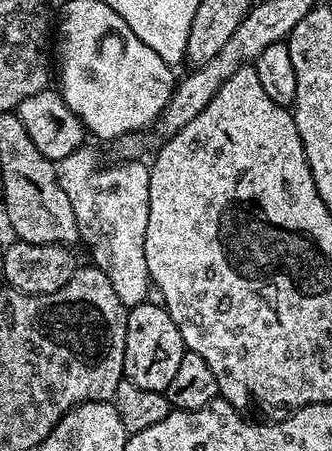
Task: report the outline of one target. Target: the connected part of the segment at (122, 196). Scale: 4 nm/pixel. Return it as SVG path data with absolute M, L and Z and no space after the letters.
M86 144L79 146L76 152L64 156L64 160L57 163L58 183L60 184L60 188L64 188L69 202L72 203L72 212L76 212L76 224L78 225L78 236L81 245L86 245L94 253L94 258L92 258L93 265L105 272L108 276L108 284L112 284L112 289L116 291L116 296L120 296L120 300L124 305L128 308L131 306L139 306L140 303L147 301L152 285L150 273L148 272L148 260L144 260L144 232L148 228L148 184L150 183L150 168L145 161L142 163L140 162L141 160L122 160L116 164L119 166L106 166L102 170L102 162L98 159L97 152L89 150L88 146Z

